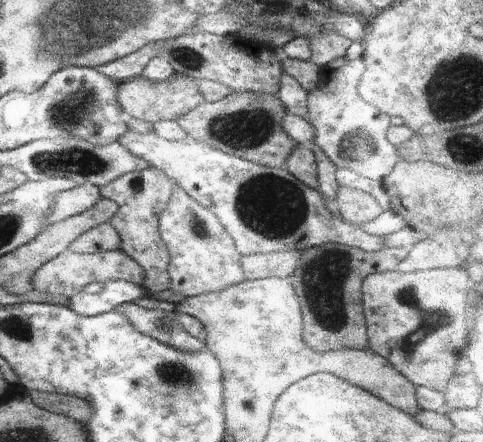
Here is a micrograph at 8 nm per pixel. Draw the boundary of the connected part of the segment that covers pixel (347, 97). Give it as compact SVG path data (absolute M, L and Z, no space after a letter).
M338 58L334 66L332 78L324 68L320 68L318 90L308 94L308 112L316 142L336 166L350 168L374 181L383 180L394 166L394 152L397 150L384 136L386 128L391 126L391 116L380 114L358 96L357 86L364 74L362 60Z

